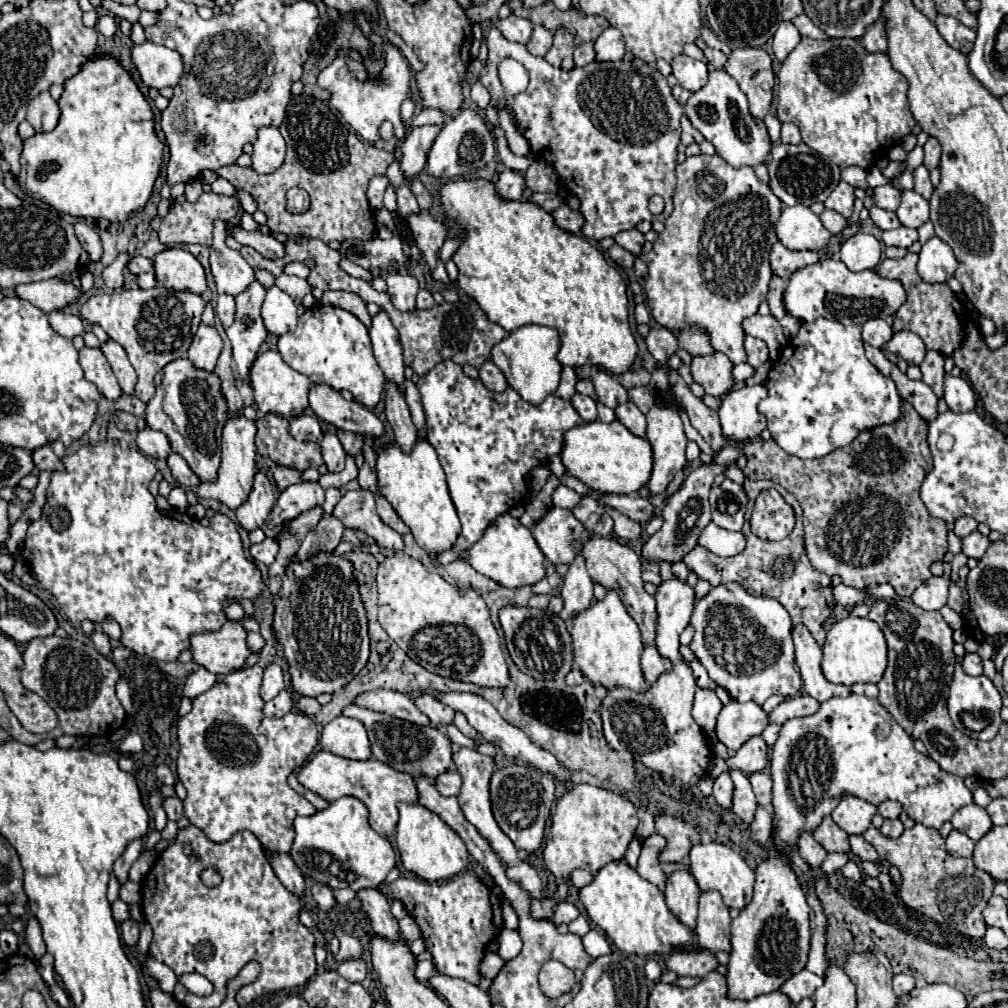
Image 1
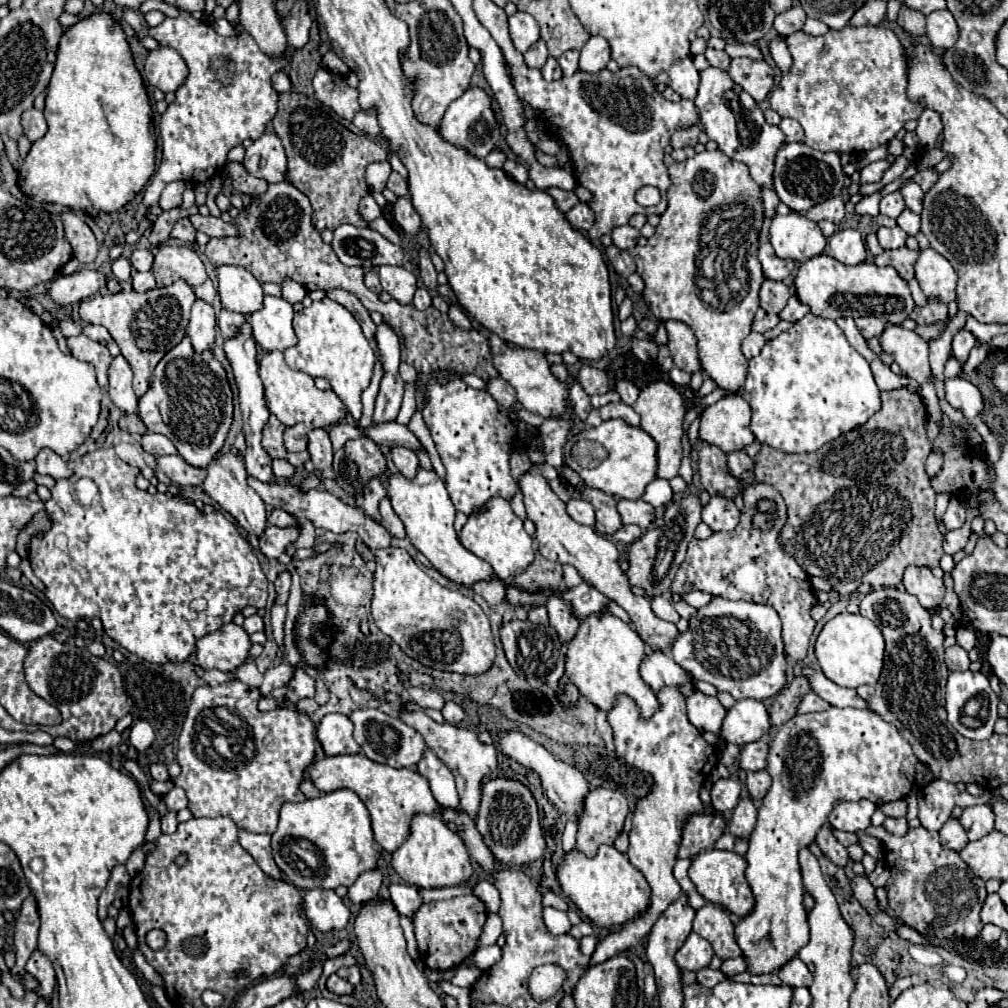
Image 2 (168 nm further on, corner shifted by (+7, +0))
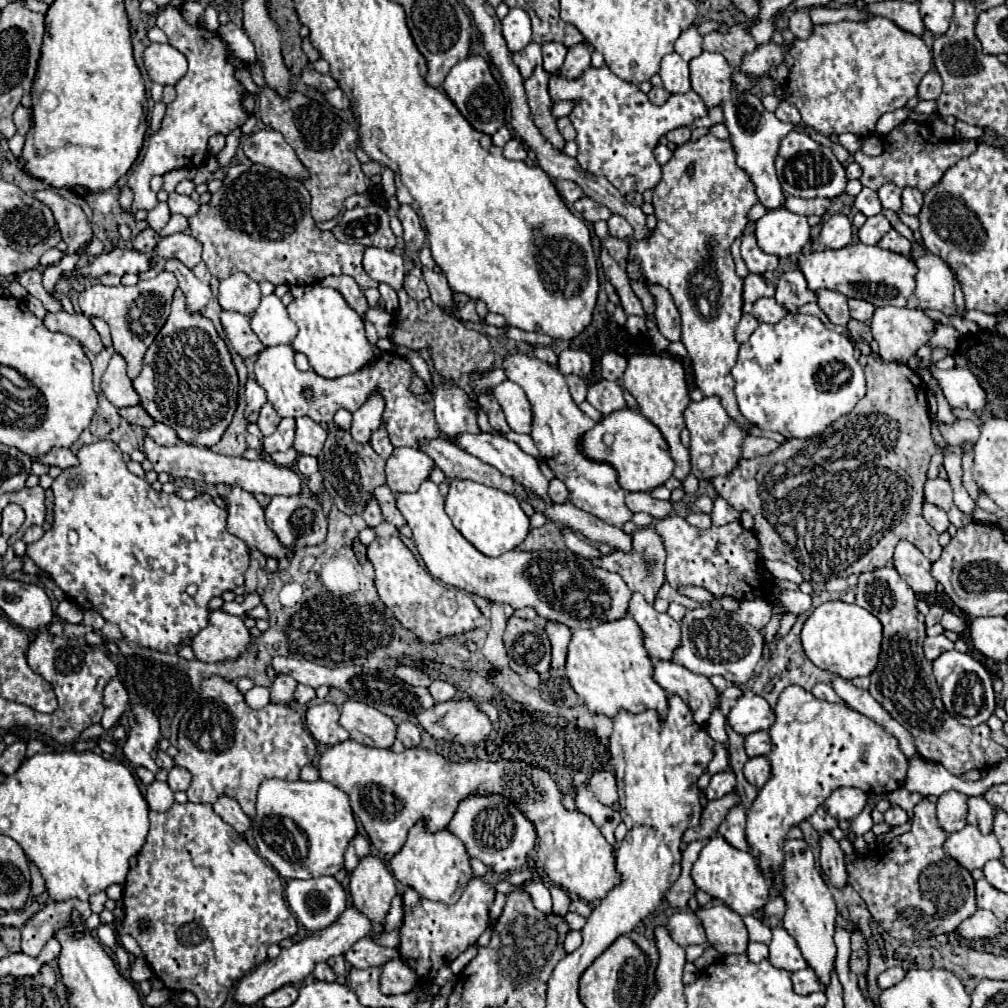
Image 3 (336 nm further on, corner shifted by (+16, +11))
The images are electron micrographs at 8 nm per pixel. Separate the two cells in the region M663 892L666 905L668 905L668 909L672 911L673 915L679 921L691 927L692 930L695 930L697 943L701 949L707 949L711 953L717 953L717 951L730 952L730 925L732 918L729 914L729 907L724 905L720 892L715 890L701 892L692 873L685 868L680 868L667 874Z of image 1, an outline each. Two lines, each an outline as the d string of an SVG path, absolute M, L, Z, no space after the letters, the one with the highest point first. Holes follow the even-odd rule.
M680 868L667 874L664 889L666 905L679 921L695 930L699 895L698 888L690 870Z
M700 892L695 933L701 949L707 949L711 953L730 952L731 922L729 907L724 905L720 892Z

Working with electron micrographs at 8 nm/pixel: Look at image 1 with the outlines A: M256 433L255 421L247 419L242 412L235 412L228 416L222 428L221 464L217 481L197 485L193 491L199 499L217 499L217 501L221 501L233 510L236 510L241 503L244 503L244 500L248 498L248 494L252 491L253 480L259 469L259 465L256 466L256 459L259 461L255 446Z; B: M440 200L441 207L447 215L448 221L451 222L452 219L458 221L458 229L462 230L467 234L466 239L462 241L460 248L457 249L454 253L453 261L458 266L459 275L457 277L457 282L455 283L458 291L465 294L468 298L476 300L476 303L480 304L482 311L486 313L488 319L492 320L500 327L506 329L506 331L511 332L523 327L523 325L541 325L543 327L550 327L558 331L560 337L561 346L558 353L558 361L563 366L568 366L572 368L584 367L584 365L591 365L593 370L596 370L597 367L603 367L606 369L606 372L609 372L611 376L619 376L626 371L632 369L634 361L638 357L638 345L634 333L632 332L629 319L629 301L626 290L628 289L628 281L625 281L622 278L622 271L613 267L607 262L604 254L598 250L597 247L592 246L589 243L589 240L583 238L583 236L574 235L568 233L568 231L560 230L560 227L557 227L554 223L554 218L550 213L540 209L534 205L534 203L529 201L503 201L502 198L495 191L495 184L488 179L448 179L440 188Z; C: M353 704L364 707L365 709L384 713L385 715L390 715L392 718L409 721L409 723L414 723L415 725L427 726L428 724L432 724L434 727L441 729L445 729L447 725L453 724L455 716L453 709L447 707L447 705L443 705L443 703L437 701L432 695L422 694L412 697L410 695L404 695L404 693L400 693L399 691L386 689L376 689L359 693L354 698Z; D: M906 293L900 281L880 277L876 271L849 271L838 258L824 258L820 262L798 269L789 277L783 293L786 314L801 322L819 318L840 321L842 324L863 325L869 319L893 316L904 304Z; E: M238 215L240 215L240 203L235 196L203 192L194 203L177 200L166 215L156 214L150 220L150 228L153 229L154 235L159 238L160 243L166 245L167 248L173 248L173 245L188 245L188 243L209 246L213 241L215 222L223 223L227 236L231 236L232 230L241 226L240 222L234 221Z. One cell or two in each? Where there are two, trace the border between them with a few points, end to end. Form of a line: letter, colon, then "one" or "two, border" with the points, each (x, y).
A: one
B: one
C: two, border (413, 697), (412, 700), (415, 706), (430, 723)
D: one
E: one

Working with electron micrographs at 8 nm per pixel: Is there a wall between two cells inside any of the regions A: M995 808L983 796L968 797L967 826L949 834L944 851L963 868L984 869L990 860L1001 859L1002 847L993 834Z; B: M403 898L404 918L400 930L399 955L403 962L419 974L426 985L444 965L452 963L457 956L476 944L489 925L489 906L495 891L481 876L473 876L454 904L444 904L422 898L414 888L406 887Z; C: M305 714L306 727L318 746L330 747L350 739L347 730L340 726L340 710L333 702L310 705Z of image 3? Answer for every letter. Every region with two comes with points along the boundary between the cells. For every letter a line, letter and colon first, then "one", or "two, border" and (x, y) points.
A: two, border (967, 824), (975, 825), (984, 833), (992, 832)
B: one
C: one

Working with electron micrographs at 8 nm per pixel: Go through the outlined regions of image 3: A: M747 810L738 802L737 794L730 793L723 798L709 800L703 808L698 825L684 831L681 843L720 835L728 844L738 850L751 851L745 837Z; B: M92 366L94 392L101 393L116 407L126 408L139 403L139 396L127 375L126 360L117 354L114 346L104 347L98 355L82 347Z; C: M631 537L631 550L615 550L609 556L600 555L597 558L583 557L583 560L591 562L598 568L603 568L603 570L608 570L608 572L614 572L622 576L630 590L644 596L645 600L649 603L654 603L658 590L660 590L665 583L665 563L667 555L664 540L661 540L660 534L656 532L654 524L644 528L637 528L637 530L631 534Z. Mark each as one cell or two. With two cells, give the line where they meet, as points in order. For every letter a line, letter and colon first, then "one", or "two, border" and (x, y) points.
A: two, border (738, 802), (720, 822), (716, 830), (717, 834)
B: two, border (115, 352), (109, 358), (109, 362), (101, 376), (99, 382), (101, 392)
C: one

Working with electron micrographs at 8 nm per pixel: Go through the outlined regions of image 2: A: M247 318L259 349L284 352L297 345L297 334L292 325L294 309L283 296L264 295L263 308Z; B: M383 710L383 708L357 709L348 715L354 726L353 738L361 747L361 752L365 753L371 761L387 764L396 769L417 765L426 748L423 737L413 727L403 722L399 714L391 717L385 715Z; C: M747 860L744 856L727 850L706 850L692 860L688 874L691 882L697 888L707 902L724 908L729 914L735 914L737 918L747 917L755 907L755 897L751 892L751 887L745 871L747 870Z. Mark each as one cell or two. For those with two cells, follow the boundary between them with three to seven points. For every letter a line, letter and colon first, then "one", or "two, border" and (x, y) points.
A: one
B: one
C: one

